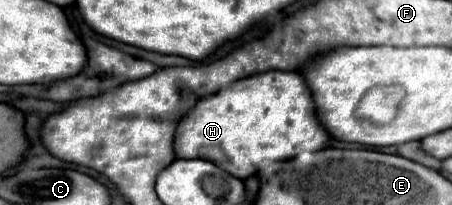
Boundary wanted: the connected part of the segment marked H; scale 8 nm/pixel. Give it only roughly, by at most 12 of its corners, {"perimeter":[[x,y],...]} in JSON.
{"perimeter":[[297,71],[233,81],[177,125],[179,159],[247,179],[329,147]]}

